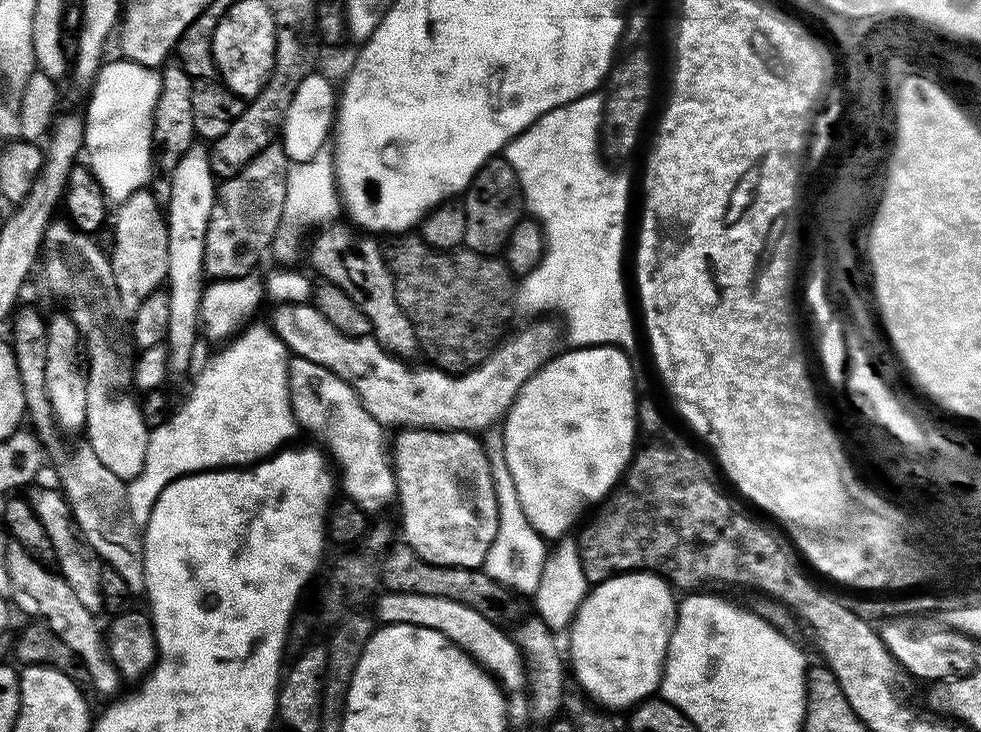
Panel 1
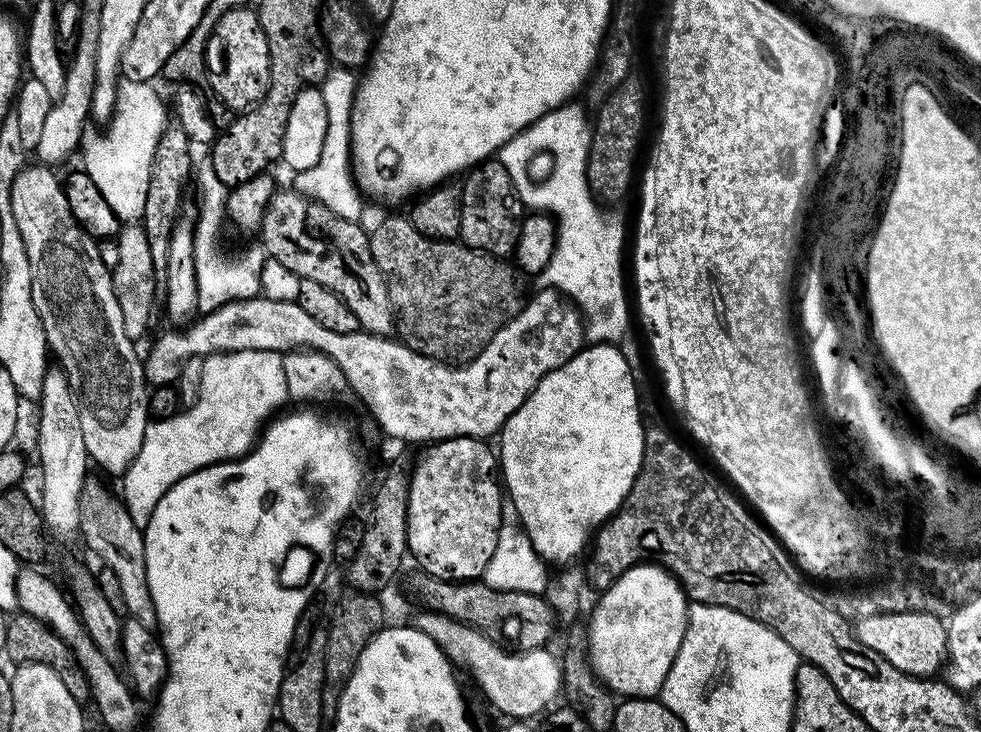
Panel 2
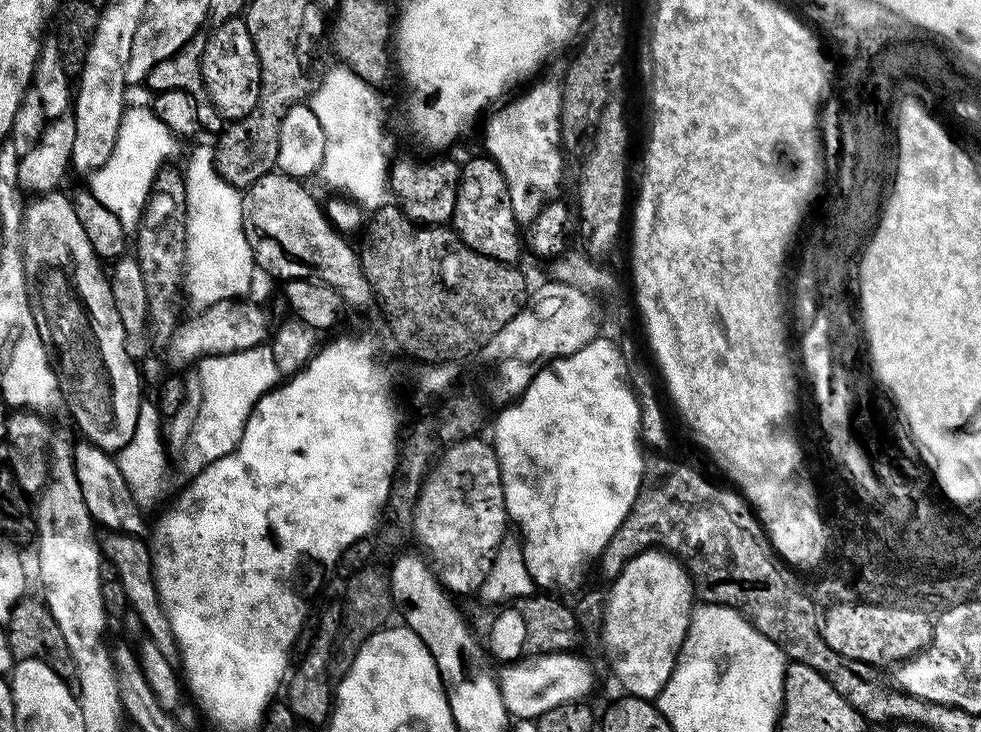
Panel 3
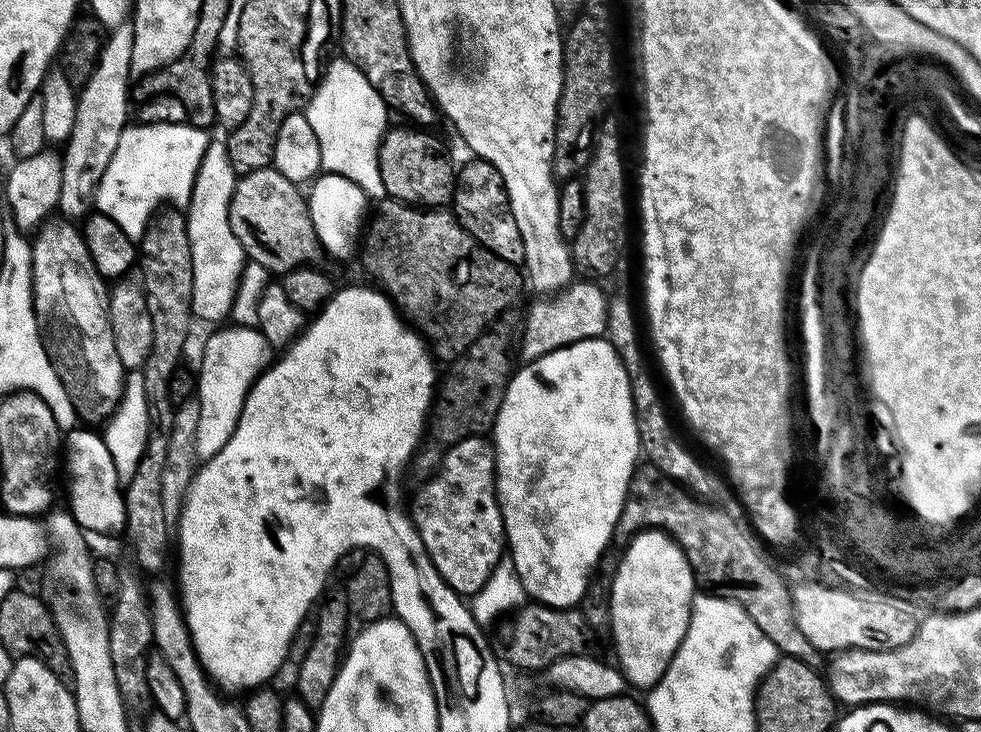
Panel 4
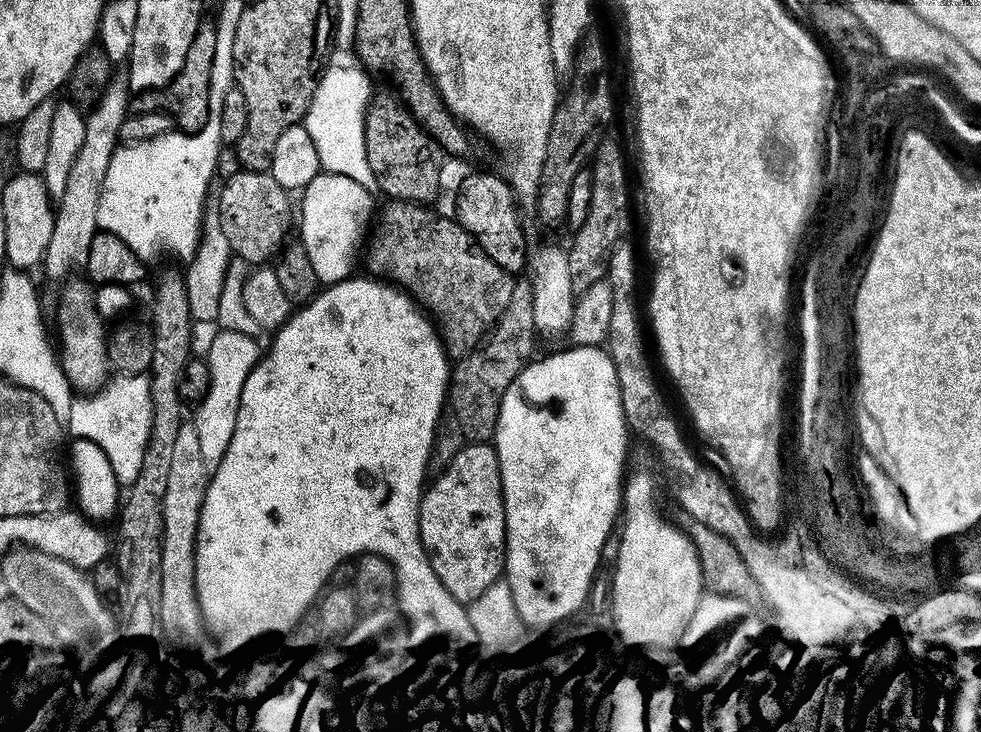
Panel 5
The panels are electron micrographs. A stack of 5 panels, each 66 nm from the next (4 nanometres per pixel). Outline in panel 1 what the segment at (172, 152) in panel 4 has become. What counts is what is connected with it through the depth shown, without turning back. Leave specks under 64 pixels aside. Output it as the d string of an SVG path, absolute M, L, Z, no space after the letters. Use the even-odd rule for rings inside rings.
M109 59L101 67L91 85L92 101L82 112L83 151L86 156L88 152L87 167L96 175L105 197L112 202L123 202L141 191L154 172L152 119L160 93L160 72L133 60L115 59Z

